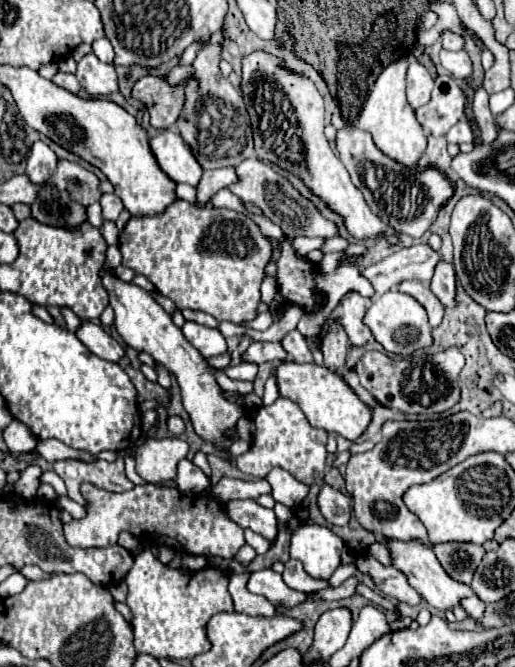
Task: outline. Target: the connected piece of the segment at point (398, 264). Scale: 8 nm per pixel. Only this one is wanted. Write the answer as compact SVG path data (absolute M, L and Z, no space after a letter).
M414 245L400 249L386 259L362 269L362 275L372 283L376 293L382 295L390 289L396 289L406 279L416 279L428 285L440 261L442 255L430 245Z

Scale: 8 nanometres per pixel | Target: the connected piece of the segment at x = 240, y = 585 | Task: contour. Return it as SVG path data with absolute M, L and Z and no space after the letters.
M248 571L246 573L240 573L240 575L232 575L230 577L230 595L234 599L234 607L238 613L246 613L246 615L252 615L252 617L258 617L258 615L264 615L264 617L272 617L276 613L276 607L264 599L262 595L254 595L246 589L246 583L248 583Z

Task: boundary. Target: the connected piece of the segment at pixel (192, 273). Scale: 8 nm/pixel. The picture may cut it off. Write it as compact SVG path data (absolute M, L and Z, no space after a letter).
M178 199L156 217L130 219L120 233L120 253L124 267L144 273L178 309L204 311L218 321L242 325L258 317L260 283L272 255L272 243L244 213L216 207L200 209Z

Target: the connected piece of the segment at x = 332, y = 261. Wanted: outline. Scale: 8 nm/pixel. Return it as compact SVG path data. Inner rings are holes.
M330 253L330 255L324 255L324 257L320 259L318 267L320 267L324 273L328 273L328 271L334 271L336 267L340 267L340 265L338 265L340 257L342 257L342 253Z

